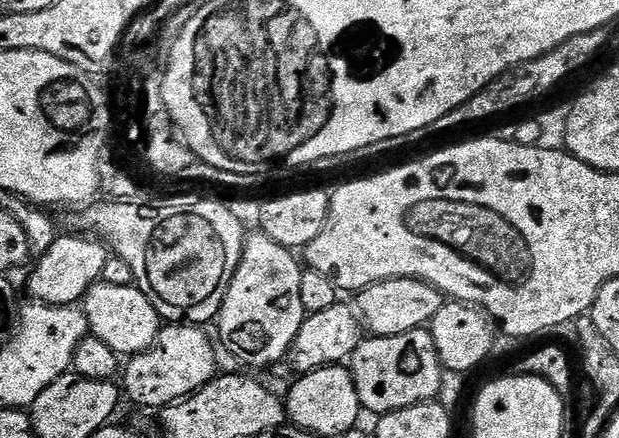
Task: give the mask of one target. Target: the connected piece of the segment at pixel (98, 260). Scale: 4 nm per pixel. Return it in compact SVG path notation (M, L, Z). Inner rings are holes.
M70 232L57 236L48 250L38 255L39 263L27 282L27 290L36 303L44 306L73 306L82 303L91 287L100 281L105 272L109 250L98 237L80 236ZM79 237L79 238L78 238Z

